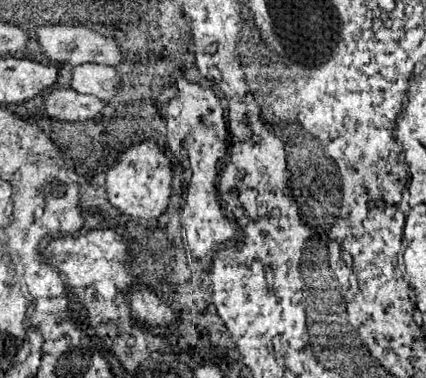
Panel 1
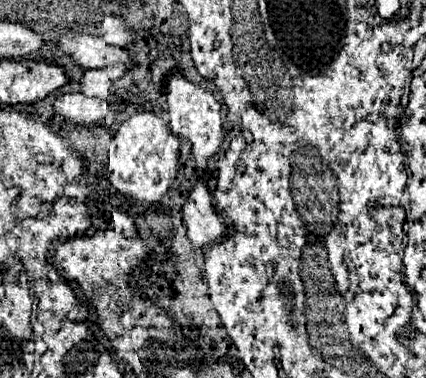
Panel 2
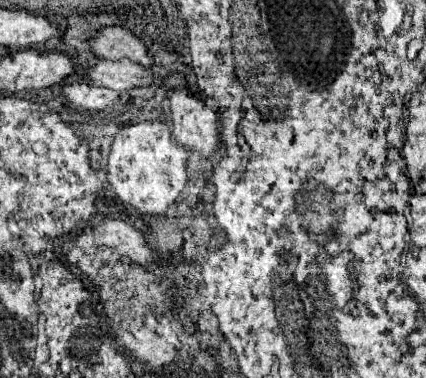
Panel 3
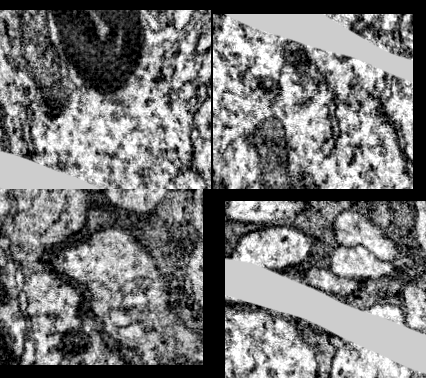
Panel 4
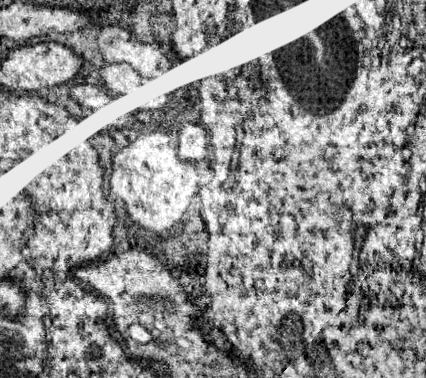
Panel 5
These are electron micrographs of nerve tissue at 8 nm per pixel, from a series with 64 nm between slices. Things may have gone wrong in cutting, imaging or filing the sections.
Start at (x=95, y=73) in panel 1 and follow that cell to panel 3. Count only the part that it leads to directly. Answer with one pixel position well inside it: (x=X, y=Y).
(x=121, y=76)

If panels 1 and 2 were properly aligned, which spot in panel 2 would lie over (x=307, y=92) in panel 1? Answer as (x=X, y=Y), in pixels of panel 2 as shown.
(x=306, y=91)

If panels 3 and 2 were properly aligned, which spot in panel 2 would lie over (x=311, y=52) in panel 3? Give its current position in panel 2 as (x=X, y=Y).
(x=310, y=41)

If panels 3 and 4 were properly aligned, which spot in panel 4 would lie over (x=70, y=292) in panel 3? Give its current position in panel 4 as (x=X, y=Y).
(x=53, y=298)

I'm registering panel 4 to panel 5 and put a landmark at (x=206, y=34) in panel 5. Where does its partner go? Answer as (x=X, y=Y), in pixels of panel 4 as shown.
(x=7, y=33)

